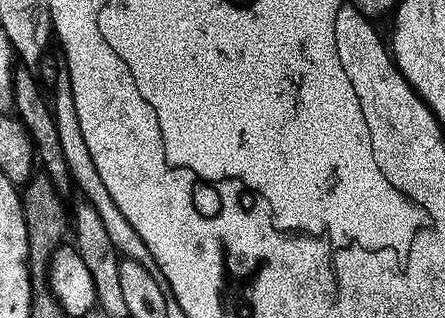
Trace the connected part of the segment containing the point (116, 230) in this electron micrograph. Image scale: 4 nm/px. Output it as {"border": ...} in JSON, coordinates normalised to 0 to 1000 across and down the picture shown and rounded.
{"border":[[[135,223],[126,242],[126,270],[112,280],[112,327],[117,358],[130,399],[130,437],[139,437],[139,487],[148,487],[153,531],[162,541],[162,566],[175,594],[182,594],[187,616],[204,635],[207,648],[229,676],[229,704],[238,711],[238,730],[247,736],[247,752],[256,777],[276,802],[297,821],[315,821],[346,877],[355,877],[360,896],[373,899],[373,865],[346,827],[346,802],[337,802],[337,777],[319,764],[319,739],[292,714],[292,689],[265,664],[265,638],[247,626],[247,601],[238,601],[238,575],[229,575],[229,550],[220,550],[220,525],[211,525],[211,500],[202,500],[202,475],[193,465],[193,437],[184,428],[184,399],[175,399],[175,349],[166,349],[166,286],[157,274],[157,236],[148,223]]]}

